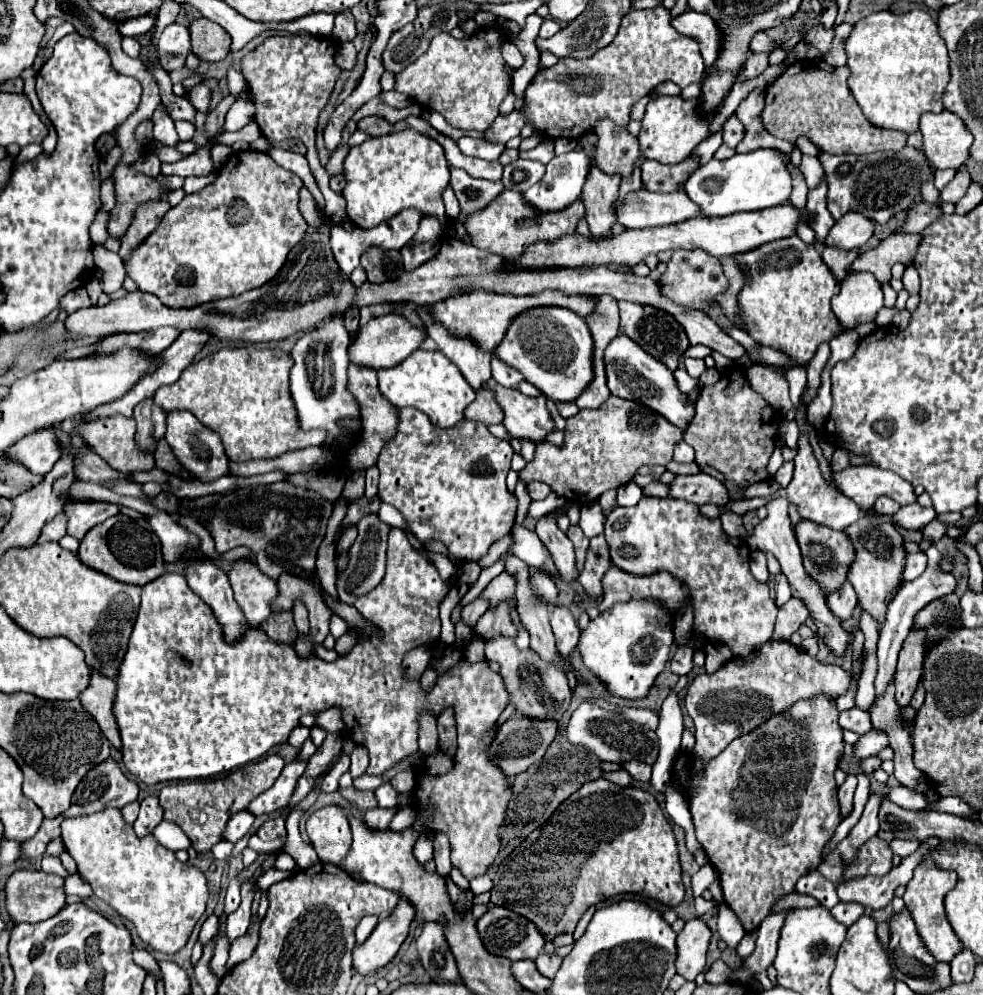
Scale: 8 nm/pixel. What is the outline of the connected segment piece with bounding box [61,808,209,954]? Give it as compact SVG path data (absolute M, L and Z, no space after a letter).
M107 808L91 816L77 816L65 820L61 824L61 838L65 842L67 852L77 862L79 876L93 886L97 898L111 904L123 918L129 918L135 924L137 934L145 944L163 954L175 954L187 944L209 900L205 874L197 866L191 866L189 862L179 862L175 858L175 852L161 846L153 834L139 838L133 832L133 826L123 820L121 810L117 808Z

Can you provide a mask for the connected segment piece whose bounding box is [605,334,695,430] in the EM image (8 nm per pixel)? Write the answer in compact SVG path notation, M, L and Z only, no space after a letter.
M621 334L617 336L617 340L611 340L609 348L605 350L605 370L607 370L607 384L613 396L645 404L651 410L665 416L671 424L675 424L681 430L685 430L693 420L695 406L689 400L689 394L677 388L677 382L671 370L663 362L649 356L637 342L629 340L627 336Z

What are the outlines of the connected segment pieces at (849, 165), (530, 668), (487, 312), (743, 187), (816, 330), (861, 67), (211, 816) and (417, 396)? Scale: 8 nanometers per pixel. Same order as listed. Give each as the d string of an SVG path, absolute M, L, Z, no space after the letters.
M905 146L901 152L873 152L865 156L831 156L821 152L819 160L827 174L827 208L835 220L853 210L861 212L873 222L883 224L893 214L905 212L909 204L917 204L917 200L921 200L921 184L933 172L925 160L925 154L909 146Z
M495 636L485 642L485 658L501 664L501 676L505 680L509 700L517 706L517 712L531 718L551 718L561 720L563 712L569 708L571 688L567 684L567 676L553 664L539 658L531 648L519 650L515 640L509 636Z
M473 290L467 294L457 294L451 296L447 300L441 300L437 304L433 304L433 316L437 322L441 322L451 334L461 334L461 336L469 336L473 338L483 350L495 350L501 340L507 334L507 328L511 326L511 322L531 310L531 308L543 308L543 306L561 306L567 308L575 314L579 314L581 318L587 318L589 314L595 312L595 304L597 298L595 296L581 296L581 294L565 294L559 290L543 290L539 294L533 296L513 296L513 294L495 294L495 292L485 292L485 290Z
M753 150L727 160L711 160L697 168L687 180L687 196L701 208L701 216L729 216L735 212L763 210L783 204L791 196L791 174L785 166L787 154L777 150Z
M799 236L781 238L769 244L763 244L755 250L735 256L743 264L749 276L749 284L739 294L739 304L747 322L749 336L763 346L771 346L789 356L793 364L807 364L813 358L817 346L825 340L831 340L837 334L837 318L829 306L829 300L841 290L837 278L829 272L829 266L821 260L813 244L805 244Z
M925 10L893 14L873 12L853 26L845 42L851 70L849 88L865 118L887 130L913 134L919 130L919 118L925 112L943 112L943 92L949 84L949 54L939 36L937 22Z
M269 754L267 758L261 758L243 768L237 768L235 772L229 772L227 776L221 776L221 778L193 780L193 782L165 786L159 794L159 802L165 810L163 818L169 822L175 822L189 836L189 840L193 842L193 848L199 854L207 854L213 844L223 840L223 830L231 814L245 810L255 796L271 788L271 784L281 774L283 766L285 766L285 760L279 754Z
M415 350L407 360L377 372L379 390L393 406L413 406L429 416L433 426L451 428L463 420L465 408L475 400L475 390L467 384L459 368L439 350Z

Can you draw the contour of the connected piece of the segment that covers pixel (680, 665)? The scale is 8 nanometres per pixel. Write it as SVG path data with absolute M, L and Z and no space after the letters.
M681 646L677 650L677 654L671 660L671 670L679 676L685 676L693 670L693 648L689 646Z

